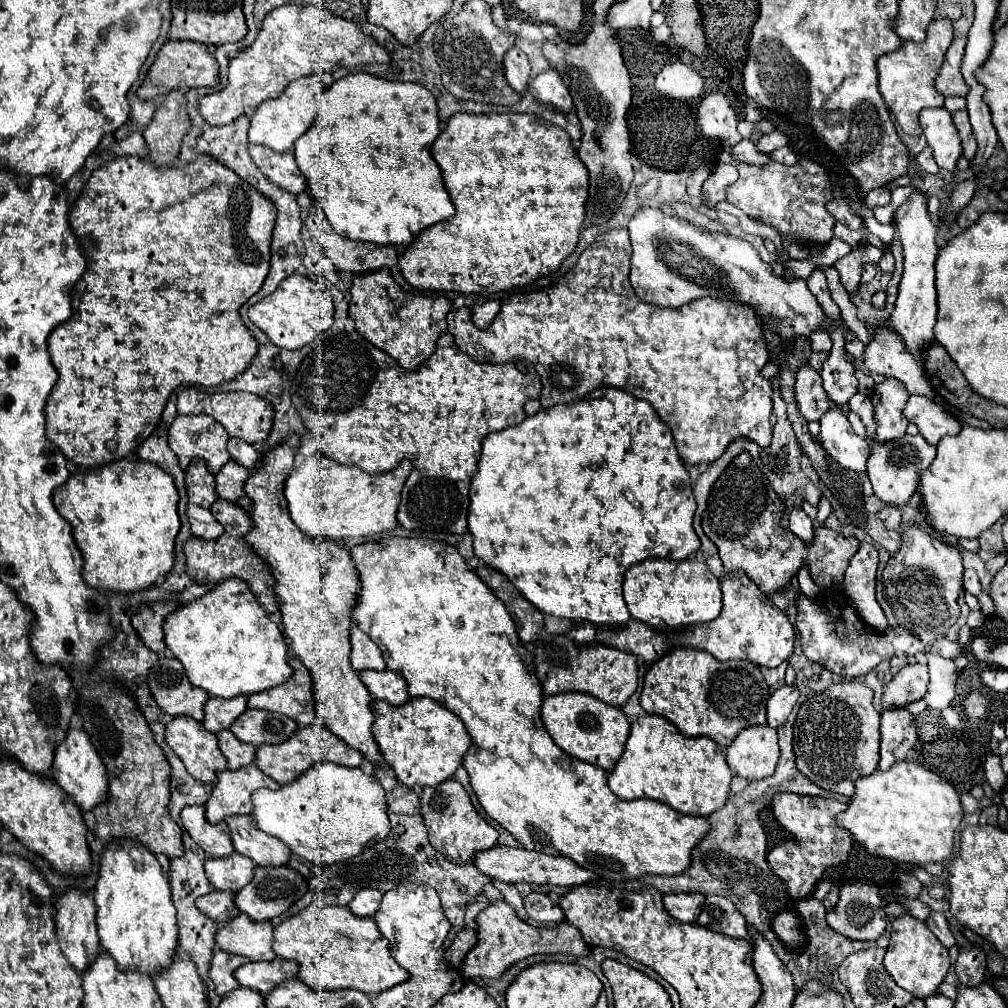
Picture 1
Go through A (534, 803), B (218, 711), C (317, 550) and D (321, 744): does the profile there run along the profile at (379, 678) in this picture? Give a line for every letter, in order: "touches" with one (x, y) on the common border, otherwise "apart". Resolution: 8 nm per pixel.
A: touches (402, 677)
B: apart
C: touches (365, 685)
D: apart

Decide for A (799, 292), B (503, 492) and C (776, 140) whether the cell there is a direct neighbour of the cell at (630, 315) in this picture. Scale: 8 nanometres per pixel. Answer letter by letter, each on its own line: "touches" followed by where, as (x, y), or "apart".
A: touches (687, 301)
B: touches (636, 397)
C: apart

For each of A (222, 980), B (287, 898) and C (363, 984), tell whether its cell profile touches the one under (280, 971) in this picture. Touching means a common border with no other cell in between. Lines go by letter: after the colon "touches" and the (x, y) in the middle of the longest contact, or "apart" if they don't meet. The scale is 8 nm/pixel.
A: touches (236, 970)
B: apart
C: touches (291, 959)

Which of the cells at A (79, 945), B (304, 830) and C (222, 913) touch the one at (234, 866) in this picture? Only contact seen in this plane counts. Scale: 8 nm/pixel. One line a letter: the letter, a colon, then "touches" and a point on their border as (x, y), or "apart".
A: apart
B: apart
C: touches (225, 890)

